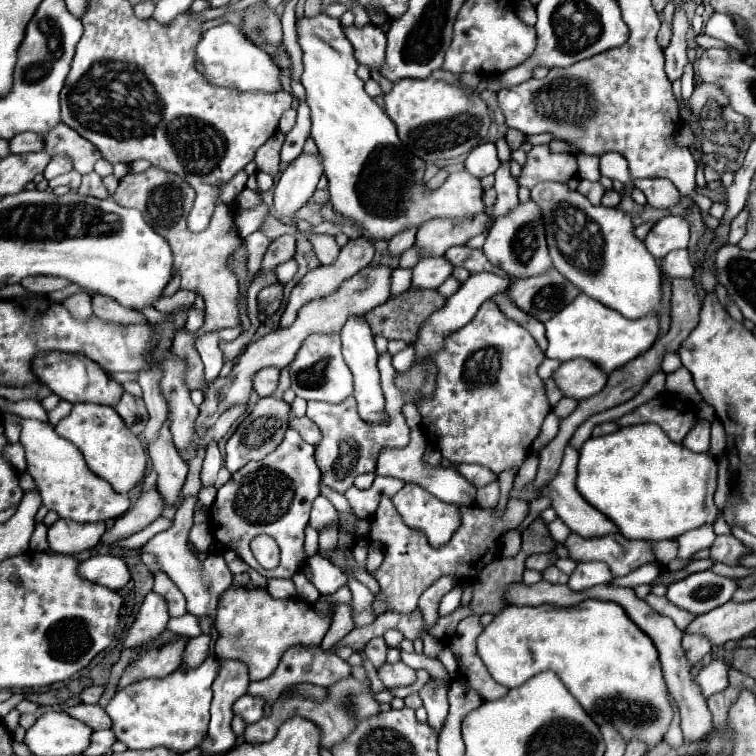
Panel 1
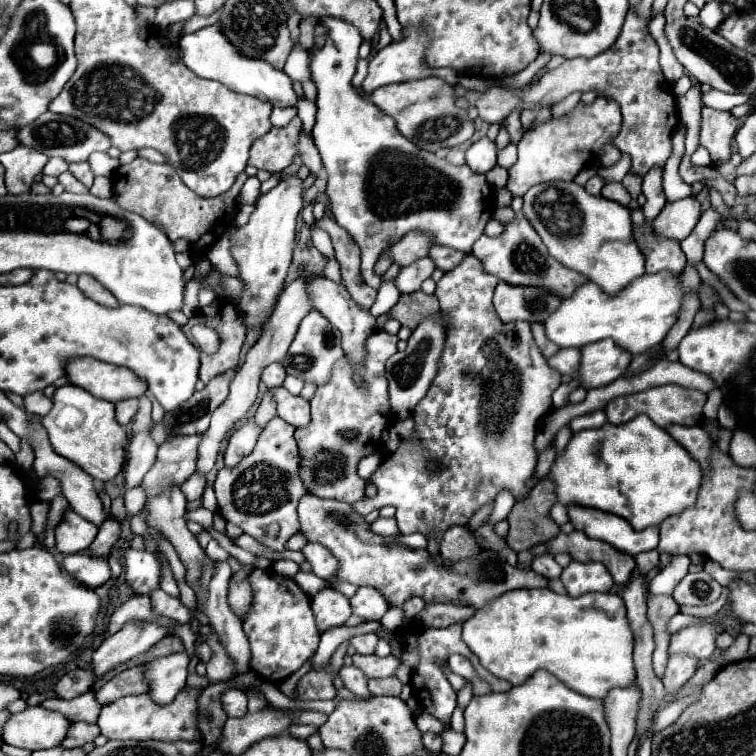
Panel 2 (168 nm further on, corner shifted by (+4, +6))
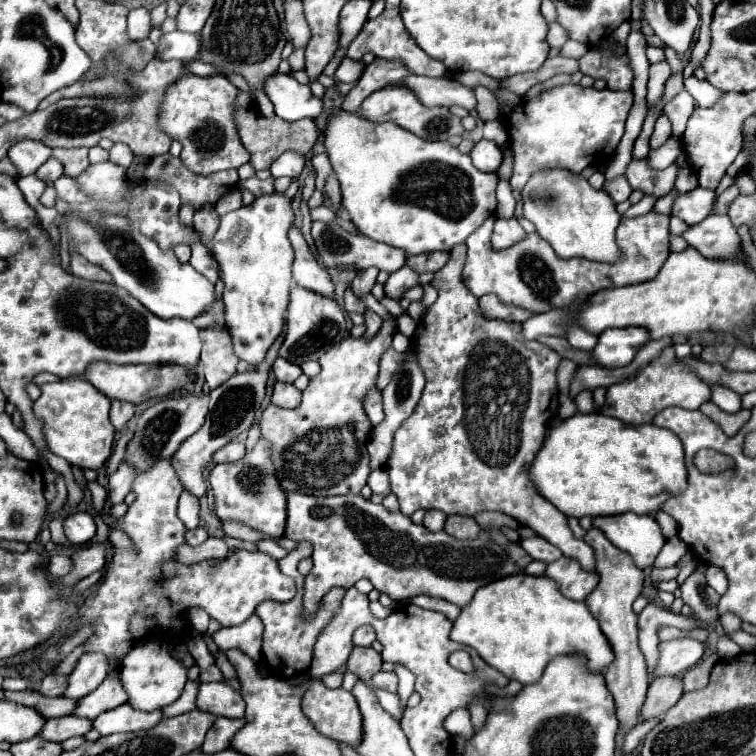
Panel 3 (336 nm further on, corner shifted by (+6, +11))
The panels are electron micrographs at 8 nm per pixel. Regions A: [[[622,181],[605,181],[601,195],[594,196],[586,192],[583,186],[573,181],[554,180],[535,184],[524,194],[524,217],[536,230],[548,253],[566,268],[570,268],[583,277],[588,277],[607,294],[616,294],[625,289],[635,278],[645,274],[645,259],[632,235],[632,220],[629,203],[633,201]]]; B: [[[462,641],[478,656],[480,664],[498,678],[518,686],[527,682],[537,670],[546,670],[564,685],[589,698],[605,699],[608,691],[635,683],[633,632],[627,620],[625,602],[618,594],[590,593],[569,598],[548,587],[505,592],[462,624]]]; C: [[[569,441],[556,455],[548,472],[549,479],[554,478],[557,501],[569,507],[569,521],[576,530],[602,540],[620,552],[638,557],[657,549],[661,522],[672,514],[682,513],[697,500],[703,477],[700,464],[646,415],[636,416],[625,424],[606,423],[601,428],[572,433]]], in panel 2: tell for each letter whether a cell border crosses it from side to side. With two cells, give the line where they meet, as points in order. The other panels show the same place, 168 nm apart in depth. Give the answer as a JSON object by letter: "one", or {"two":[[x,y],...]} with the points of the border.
{"A":{"two":[[601,194],[603,197],[613,199],[628,207]]},"B":"one","C":{"two":[[569,507],[582,505],[615,513],[637,530],[650,525],[658,526]]}}

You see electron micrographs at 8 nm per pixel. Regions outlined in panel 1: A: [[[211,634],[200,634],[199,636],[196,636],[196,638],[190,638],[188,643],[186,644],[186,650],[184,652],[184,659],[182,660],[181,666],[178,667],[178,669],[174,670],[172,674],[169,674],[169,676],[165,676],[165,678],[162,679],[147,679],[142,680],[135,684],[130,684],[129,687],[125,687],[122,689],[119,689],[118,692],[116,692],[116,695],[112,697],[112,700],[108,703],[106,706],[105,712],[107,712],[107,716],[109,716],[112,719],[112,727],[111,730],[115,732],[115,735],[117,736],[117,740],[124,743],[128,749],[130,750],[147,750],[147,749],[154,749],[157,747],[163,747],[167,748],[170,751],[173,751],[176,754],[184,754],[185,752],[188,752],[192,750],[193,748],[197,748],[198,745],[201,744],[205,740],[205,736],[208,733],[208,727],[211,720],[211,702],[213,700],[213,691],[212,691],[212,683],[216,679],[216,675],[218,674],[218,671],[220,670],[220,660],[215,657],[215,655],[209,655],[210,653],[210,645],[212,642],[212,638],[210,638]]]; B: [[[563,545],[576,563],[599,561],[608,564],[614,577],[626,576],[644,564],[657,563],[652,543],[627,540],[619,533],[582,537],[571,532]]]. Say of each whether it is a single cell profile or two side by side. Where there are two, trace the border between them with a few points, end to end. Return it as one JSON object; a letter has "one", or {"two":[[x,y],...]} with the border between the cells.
{"A":{"two":[[208,654],[196,666],[191,667],[182,663]]},"B":"one"}

